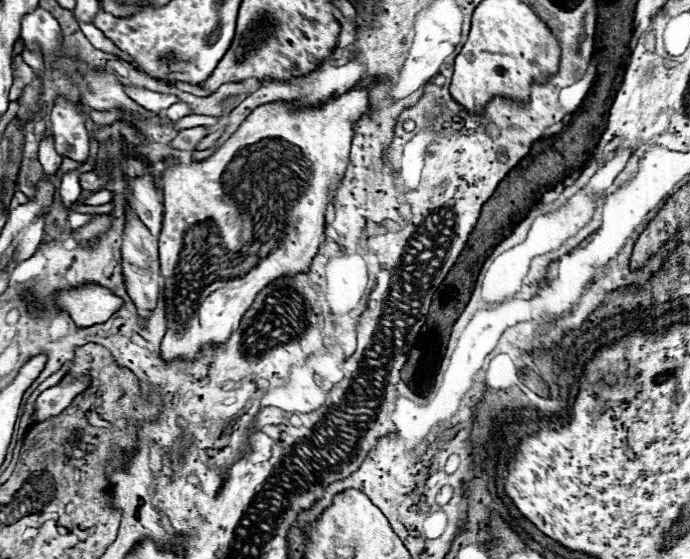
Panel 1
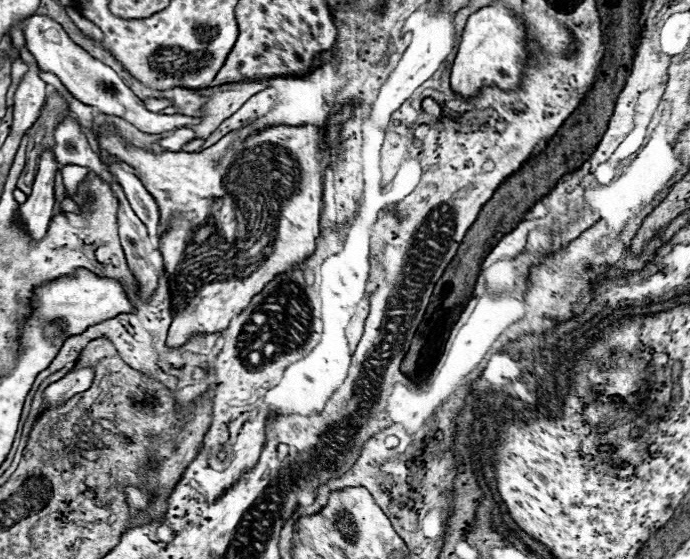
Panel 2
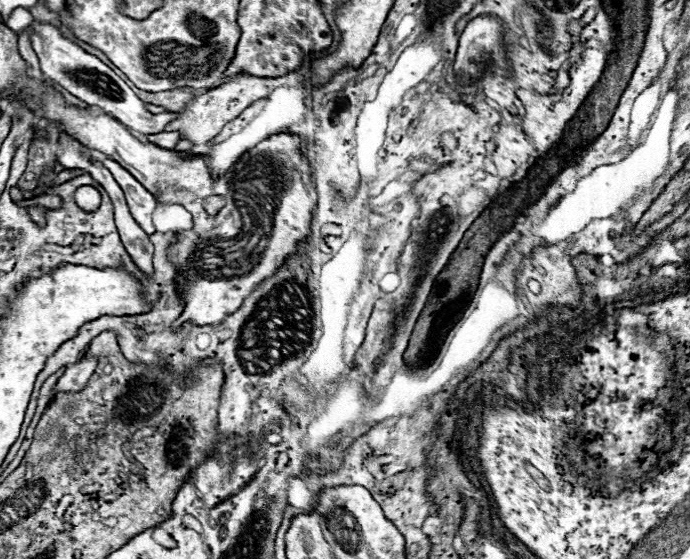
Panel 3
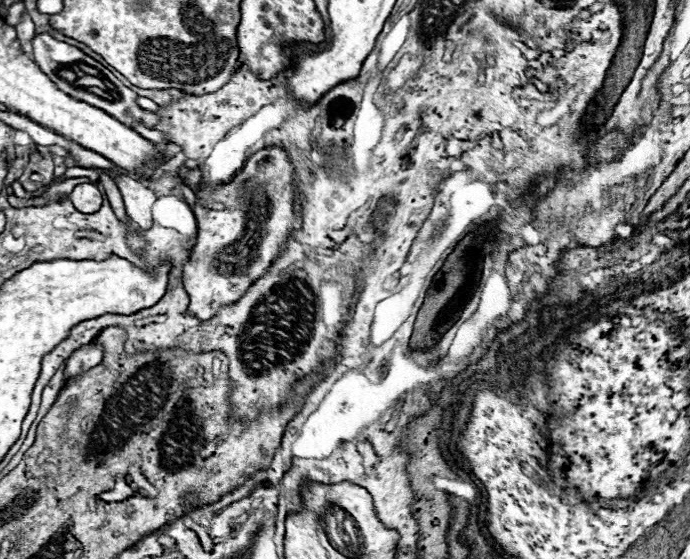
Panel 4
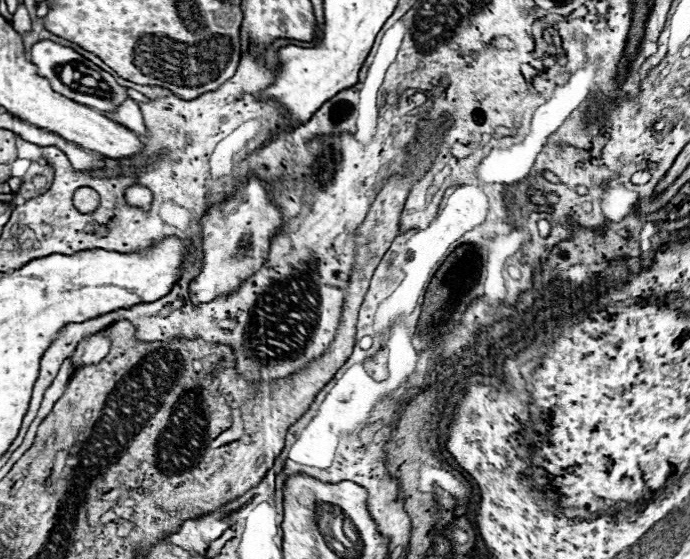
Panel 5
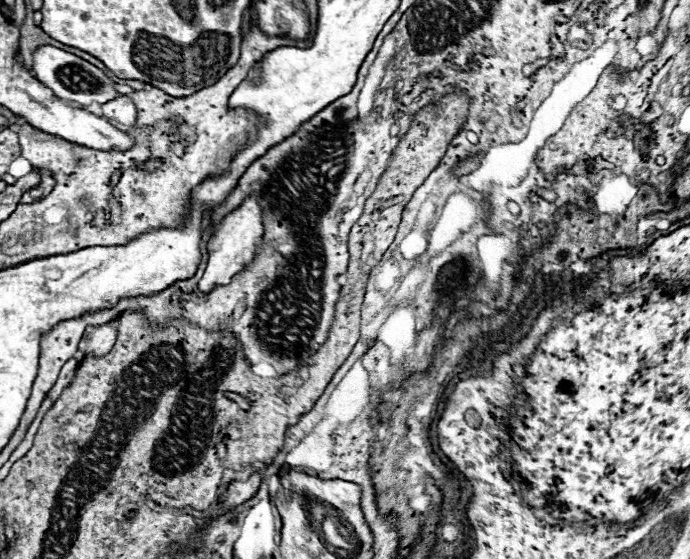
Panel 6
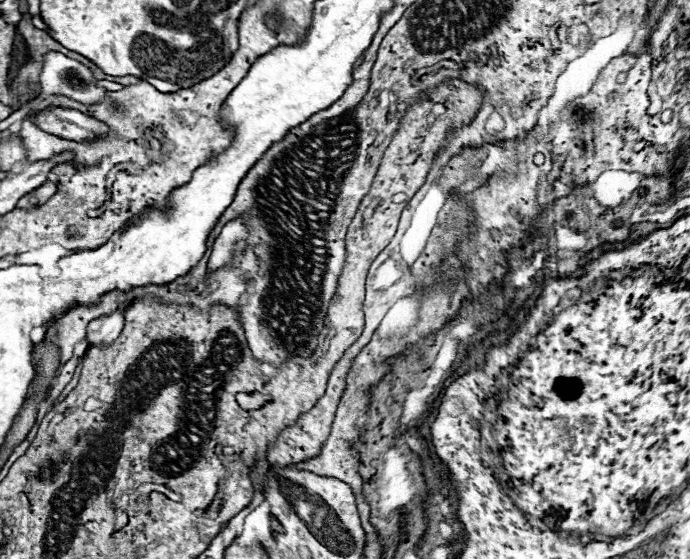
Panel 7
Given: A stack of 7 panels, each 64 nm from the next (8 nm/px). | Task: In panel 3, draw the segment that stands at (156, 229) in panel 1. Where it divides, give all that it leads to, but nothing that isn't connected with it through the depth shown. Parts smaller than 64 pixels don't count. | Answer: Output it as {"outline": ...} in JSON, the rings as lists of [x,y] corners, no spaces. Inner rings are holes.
{"outline":[[[92,152],[92,160],[104,164],[112,172],[116,182],[124,190],[124,196],[126,196],[126,202],[128,202],[128,208],[130,208],[130,214],[134,216],[134,220],[142,226],[142,230],[146,234],[154,234],[156,228],[152,224],[152,210],[156,206],[156,198],[130,172],[126,172],[112,158],[108,158],[108,156],[100,154],[100,152]]]}

